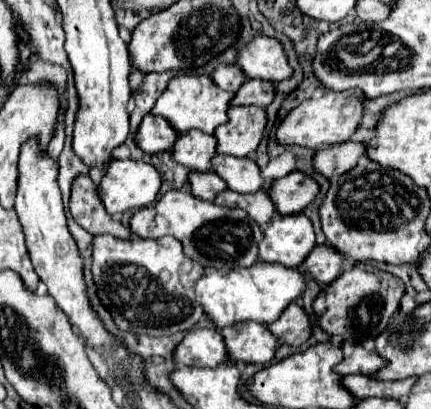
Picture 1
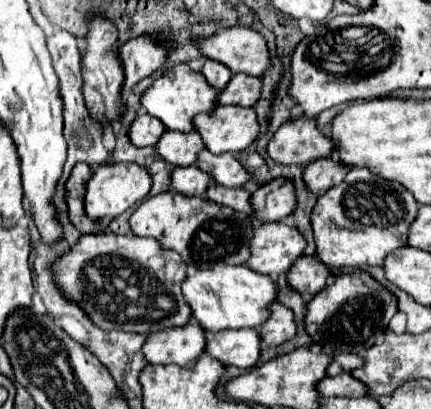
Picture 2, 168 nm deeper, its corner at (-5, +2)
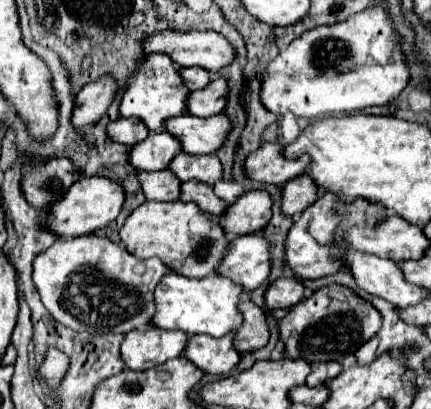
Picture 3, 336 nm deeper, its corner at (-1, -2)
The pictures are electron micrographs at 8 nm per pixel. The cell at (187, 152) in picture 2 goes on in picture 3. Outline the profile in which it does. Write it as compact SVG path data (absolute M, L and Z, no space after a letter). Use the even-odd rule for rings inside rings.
M167 132L149 134L143 142L129 148L127 162L137 170L165 170L179 150L181 144Z

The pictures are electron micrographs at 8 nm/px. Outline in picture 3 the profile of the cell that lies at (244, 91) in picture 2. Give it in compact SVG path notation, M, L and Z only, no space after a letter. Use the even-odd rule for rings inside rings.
M213 74L209 86L201 90L193 90L185 100L185 110L191 116L209 118L213 114L221 114L227 102L227 84L221 76Z

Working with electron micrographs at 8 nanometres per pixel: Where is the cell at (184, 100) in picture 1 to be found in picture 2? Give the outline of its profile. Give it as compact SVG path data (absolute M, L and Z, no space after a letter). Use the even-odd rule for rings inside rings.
M179 64L171 70L165 70L163 76L155 80L155 84L143 94L141 104L151 116L159 118L167 130L191 132L193 118L197 114L211 112L217 106L217 94L221 94L221 90L213 90L213 86L205 82L205 76L201 72L191 70L189 64Z

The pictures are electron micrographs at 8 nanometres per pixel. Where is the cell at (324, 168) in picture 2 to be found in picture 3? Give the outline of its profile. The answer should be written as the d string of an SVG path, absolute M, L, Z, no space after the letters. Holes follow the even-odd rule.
M301 174L291 182L287 182L281 192L283 192L283 200L281 200L283 216L295 218L315 202L317 186L315 182L311 182L309 174Z

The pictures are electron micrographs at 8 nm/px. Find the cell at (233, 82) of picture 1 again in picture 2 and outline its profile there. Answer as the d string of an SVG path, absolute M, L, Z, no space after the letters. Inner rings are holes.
M205 60L201 74L207 78L207 82L219 90L223 90L229 84L229 78L233 74L229 74L229 70L225 70L225 66L221 66L221 62L213 62L213 60Z

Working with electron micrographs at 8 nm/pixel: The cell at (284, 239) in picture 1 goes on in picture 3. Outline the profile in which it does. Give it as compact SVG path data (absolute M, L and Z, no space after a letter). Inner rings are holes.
M259 232L235 236L231 242L233 246L229 246L221 266L217 266L217 274L233 280L245 292L255 290L269 276L269 242Z

